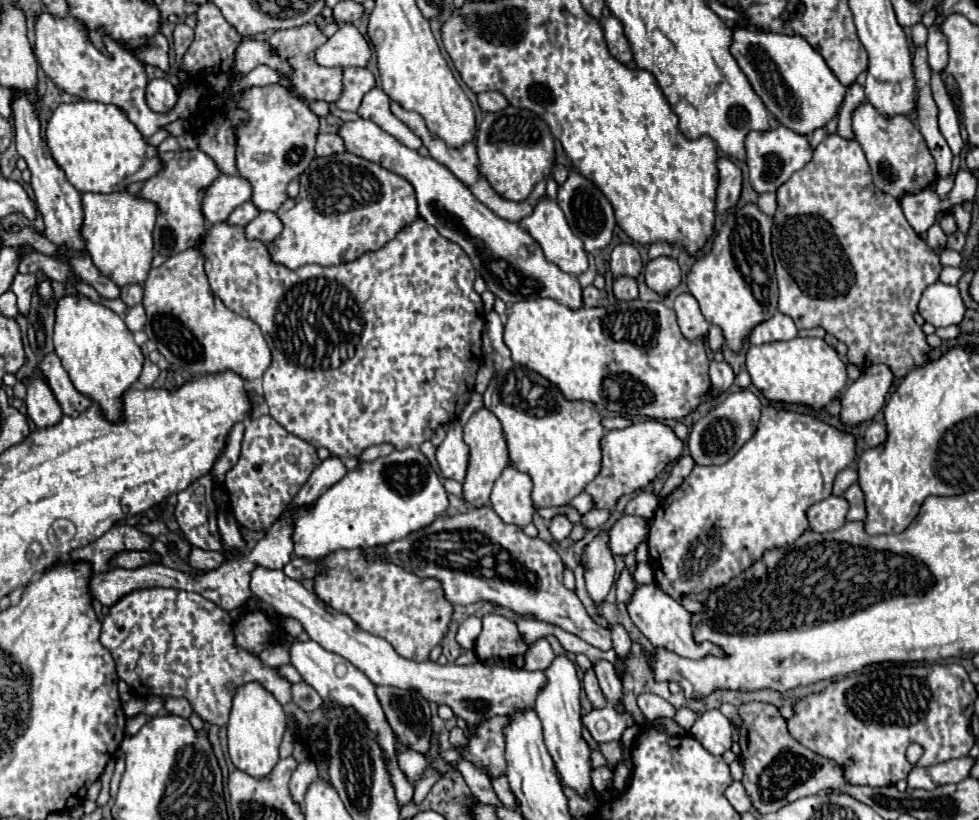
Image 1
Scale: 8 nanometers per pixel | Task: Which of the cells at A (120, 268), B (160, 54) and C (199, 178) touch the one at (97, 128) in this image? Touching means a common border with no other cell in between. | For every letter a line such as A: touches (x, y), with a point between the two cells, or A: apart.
A: touches (102, 193)
B: apart
C: touches (159, 170)

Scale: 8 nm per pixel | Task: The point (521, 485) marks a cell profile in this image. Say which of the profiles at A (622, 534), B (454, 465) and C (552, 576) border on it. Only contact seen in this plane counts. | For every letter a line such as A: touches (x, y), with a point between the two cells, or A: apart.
A: apart
B: apart
C: touches (502, 519)

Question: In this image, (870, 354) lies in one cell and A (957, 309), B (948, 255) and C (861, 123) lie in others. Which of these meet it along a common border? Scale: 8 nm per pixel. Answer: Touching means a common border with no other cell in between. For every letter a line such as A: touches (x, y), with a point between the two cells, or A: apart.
A: touches (923, 291)
B: touches (940, 261)
C: touches (871, 171)

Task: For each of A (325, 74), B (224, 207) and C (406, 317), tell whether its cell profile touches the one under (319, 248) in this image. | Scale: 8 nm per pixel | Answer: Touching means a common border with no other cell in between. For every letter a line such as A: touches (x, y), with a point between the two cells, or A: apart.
A: touches (308, 167)
B: apart
C: touches (343, 260)

